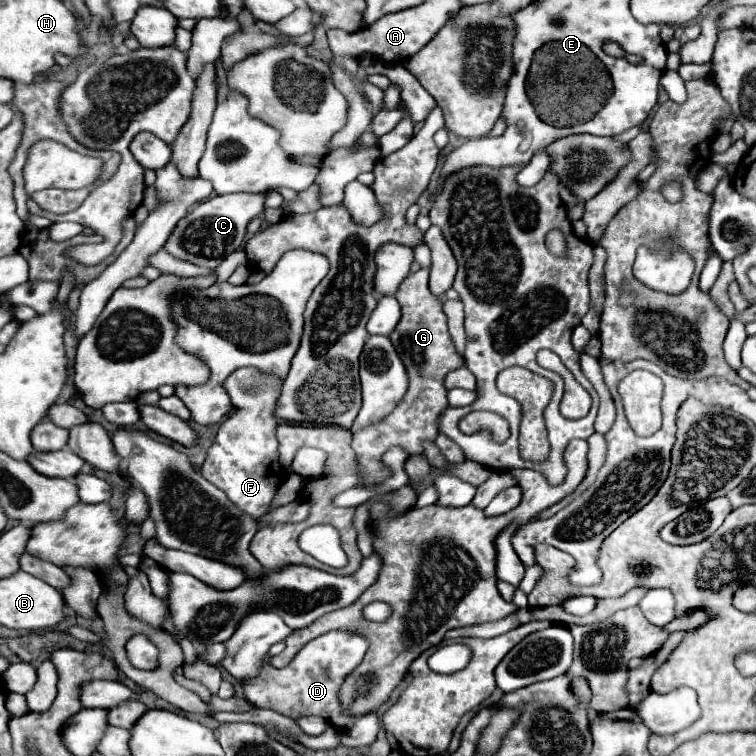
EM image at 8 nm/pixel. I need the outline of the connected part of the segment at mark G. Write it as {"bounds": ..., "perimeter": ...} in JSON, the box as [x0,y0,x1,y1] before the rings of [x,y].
{"bounds":[353,269,463,487],"perimeter":[[[419,269],[409,273],[409,277],[401,283],[399,293],[395,295],[401,305],[401,319],[389,339],[393,341],[401,361],[405,363],[409,375],[407,397],[397,405],[391,417],[379,421],[379,425],[371,425],[353,435],[353,449],[359,465],[359,487],[373,487],[393,475],[393,471],[383,463],[383,453],[391,447],[401,447],[409,457],[423,455],[423,443],[435,441],[437,437],[437,419],[449,407],[447,389],[443,379],[449,371],[459,369],[463,359],[457,355],[455,345],[447,333],[447,317],[443,313],[443,303],[429,291],[429,269]]]}

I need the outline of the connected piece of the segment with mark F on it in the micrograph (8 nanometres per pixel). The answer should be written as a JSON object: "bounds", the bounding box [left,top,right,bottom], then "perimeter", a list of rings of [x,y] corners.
{"bounds":[201,367,311,525],"perimeter":[[[243,367],[233,371],[223,383],[235,411],[221,423],[213,445],[209,447],[207,459],[201,465],[201,475],[221,489],[229,501],[243,513],[251,515],[259,525],[273,523],[297,523],[307,519],[311,503],[293,501],[289,505],[273,507],[273,497],[279,485],[287,479],[287,471],[281,465],[275,429],[275,403],[281,393],[281,381],[273,375],[265,375],[255,367]]]}

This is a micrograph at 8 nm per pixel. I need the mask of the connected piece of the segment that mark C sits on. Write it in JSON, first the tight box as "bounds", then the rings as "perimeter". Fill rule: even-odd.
{"bounds":[165,191,269,269],"perimeter":[[[269,191],[263,193],[231,193],[231,195],[215,195],[209,201],[197,205],[189,211],[171,233],[165,249],[177,259],[191,261],[195,265],[205,265],[209,269],[217,269],[221,261],[237,251],[243,245],[247,223],[257,217],[265,209],[265,199]]]}

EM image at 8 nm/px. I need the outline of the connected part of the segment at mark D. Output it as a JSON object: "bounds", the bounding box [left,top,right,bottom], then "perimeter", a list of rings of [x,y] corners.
{"bounds":[241,631,367,731],"perimeter":[[[331,631],[331,633],[325,633],[325,635],[309,641],[295,655],[295,659],[283,669],[271,667],[269,657],[265,657],[265,667],[263,667],[261,675],[255,679],[247,679],[241,685],[245,689],[247,699],[255,707],[273,709],[291,719],[317,715],[317,717],[323,717],[325,721],[329,721],[333,727],[339,727],[341,731],[345,731],[353,725],[353,719],[347,717],[341,709],[339,689],[345,681],[343,677],[347,677],[347,673],[351,673],[359,665],[365,651],[367,651],[367,641],[363,641],[363,637],[359,637],[357,633]]]}

